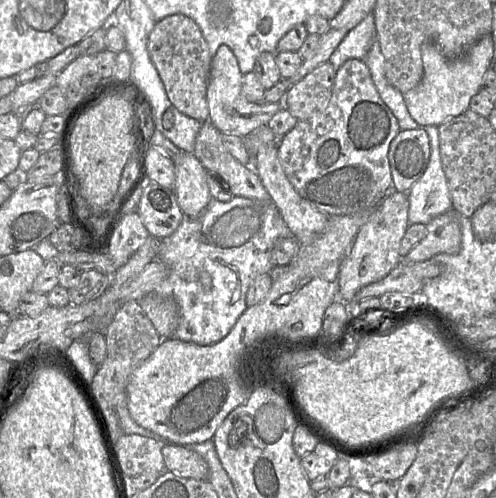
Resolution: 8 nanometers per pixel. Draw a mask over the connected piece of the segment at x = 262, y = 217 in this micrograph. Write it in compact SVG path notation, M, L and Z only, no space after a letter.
M234 196L228 202L221 202L212 198L197 218L184 217L173 234L158 241L157 259L168 268L168 276L154 293L173 298L180 308L180 321L171 338L198 345L212 345L222 340L247 309L246 294L252 281L273 269L271 251L274 244L278 239L290 236L290 229L271 199Z

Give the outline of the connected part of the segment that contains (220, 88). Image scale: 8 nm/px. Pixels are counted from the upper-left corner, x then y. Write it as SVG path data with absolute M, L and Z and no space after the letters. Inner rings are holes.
M226 45L220 46L212 58L207 87L209 122L222 133L244 137L255 128L267 125L274 114L287 108L286 94L284 101L277 103L264 104L248 101L242 91L242 79L243 74L234 53Z

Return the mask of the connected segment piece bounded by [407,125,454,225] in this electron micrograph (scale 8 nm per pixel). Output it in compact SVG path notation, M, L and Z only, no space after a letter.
M438 126L422 127L428 134L430 157L424 174L407 192L409 198L408 222L427 225L435 217L454 211L439 147Z

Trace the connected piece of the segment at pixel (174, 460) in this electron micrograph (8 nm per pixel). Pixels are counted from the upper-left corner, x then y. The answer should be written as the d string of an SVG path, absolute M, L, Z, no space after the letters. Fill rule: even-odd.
M164 443L162 454L166 471L184 478L208 480L209 468L207 463L199 454L188 447Z

